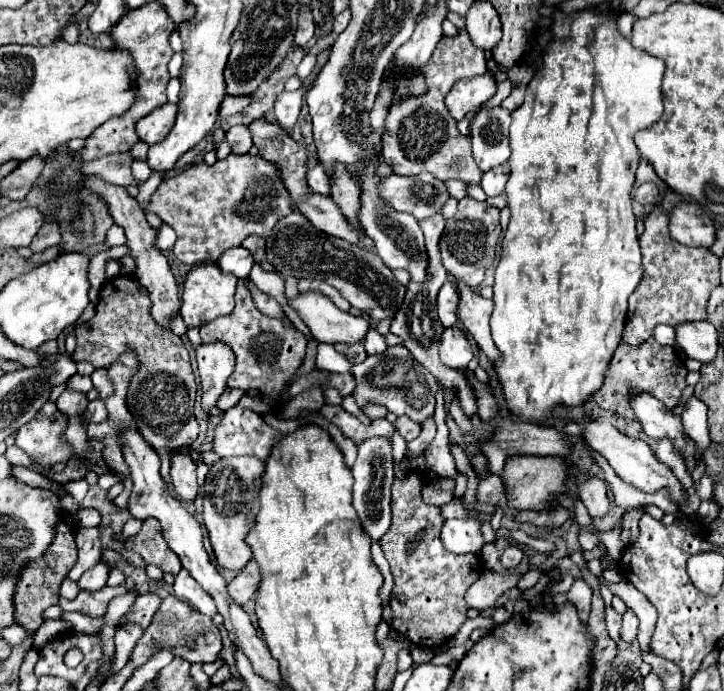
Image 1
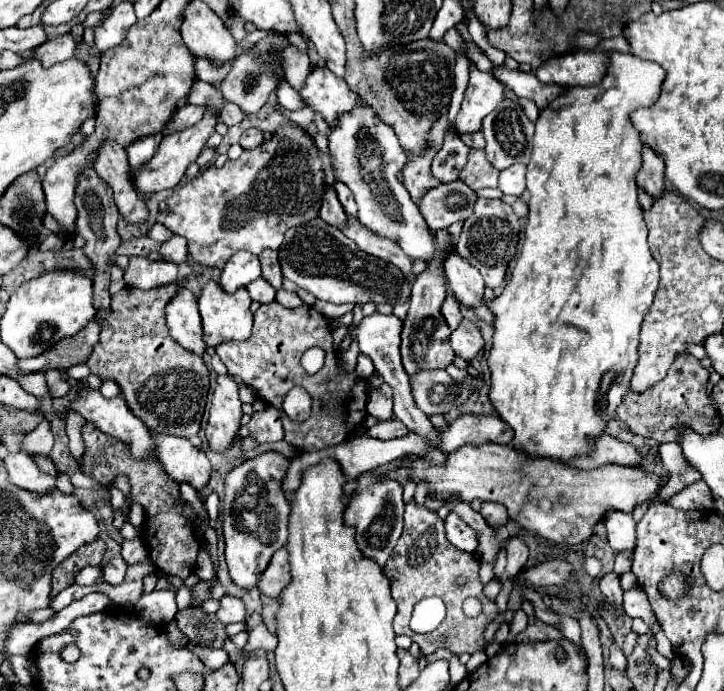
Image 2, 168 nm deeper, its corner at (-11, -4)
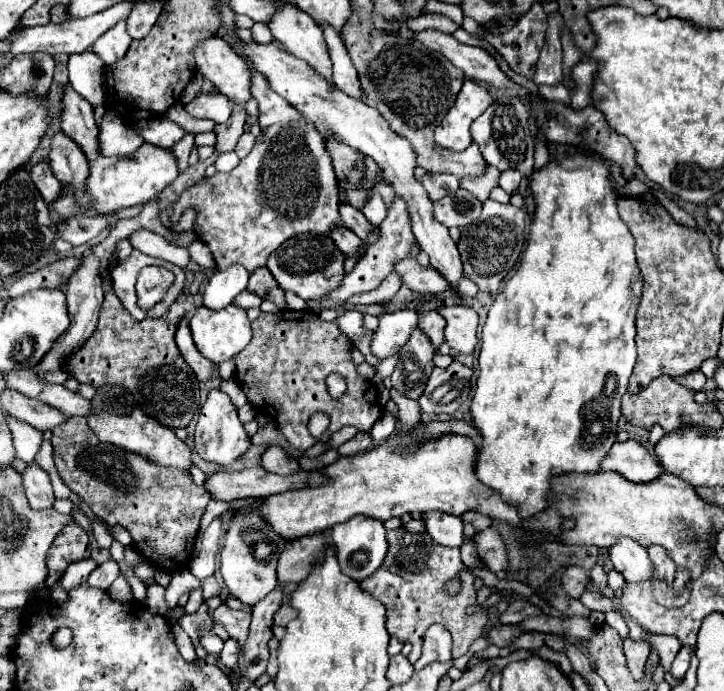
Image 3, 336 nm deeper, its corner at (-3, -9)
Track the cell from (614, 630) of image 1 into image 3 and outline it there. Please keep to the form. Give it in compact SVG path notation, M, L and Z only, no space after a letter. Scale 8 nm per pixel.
M595 565L595 567L591 569L589 577L591 577L591 583L593 583L595 589L605 589L605 587L607 587L607 575L605 575L605 571L603 571L601 565Z

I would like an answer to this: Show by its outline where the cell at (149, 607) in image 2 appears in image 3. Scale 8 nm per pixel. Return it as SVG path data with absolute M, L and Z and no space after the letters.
M188 569L175 573L165 592L168 607L178 606L179 599L183 594L196 590L200 585L200 581Z

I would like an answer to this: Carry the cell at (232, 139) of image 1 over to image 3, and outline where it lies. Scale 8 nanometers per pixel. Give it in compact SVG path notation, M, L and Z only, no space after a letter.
M245 131L245 133L239 137L239 141L237 141L235 153L237 153L239 157L247 157L249 151L253 149L253 145L255 145L255 137L253 137L249 131Z

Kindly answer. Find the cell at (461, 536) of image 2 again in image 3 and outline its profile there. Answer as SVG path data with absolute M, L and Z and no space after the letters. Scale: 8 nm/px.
M427 511L423 513L429 535L445 547L461 547L463 545L463 521L455 515L447 515L443 511Z

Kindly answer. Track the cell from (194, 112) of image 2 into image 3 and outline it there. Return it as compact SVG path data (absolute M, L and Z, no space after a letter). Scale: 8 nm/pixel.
M197 95L191 103L185 105L187 113L195 119L213 119L215 123L225 123L231 115L231 103L229 99L223 99L223 95Z

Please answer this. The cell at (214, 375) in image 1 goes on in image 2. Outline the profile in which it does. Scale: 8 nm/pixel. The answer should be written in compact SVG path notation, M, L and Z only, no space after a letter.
M219 376L209 412L209 422L205 428L207 444L211 450L225 452L235 444L241 416L243 412L239 400L239 386L229 376Z

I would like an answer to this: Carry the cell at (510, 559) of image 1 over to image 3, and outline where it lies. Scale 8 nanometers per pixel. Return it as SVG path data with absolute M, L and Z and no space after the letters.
M489 527L487 531L481 531L475 537L477 543L477 553L479 557L485 561L487 569L493 573L501 573L507 569L509 559L507 559L507 547L499 535L497 529Z

